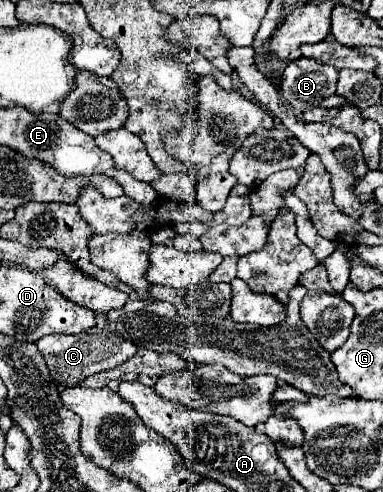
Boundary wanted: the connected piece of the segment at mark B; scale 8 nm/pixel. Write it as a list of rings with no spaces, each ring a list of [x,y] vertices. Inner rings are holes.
[[[296,59],[284,69],[280,95],[294,107],[296,113],[318,107],[326,97],[336,93],[338,71],[330,65],[320,65],[312,59]]]

